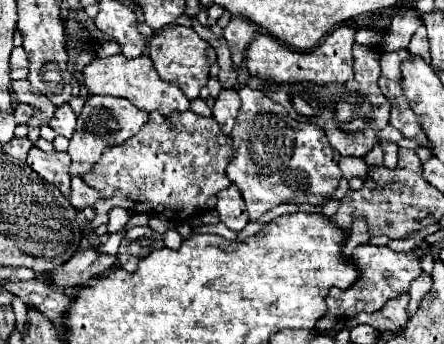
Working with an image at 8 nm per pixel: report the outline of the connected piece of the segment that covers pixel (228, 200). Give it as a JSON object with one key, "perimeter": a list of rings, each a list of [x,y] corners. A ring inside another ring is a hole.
{"perimeter":[[[235,185],[229,189],[223,189],[217,195],[217,207],[215,213],[219,215],[219,221],[225,223],[231,231],[241,231],[249,221],[247,221],[247,209],[243,205],[243,197]]]}

